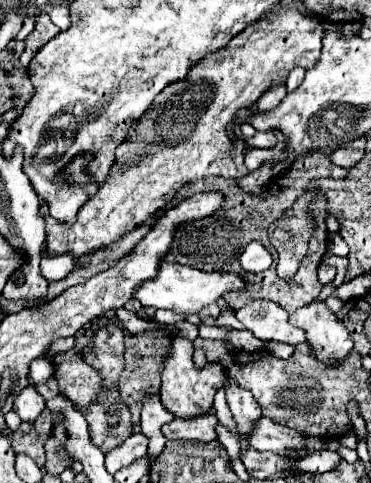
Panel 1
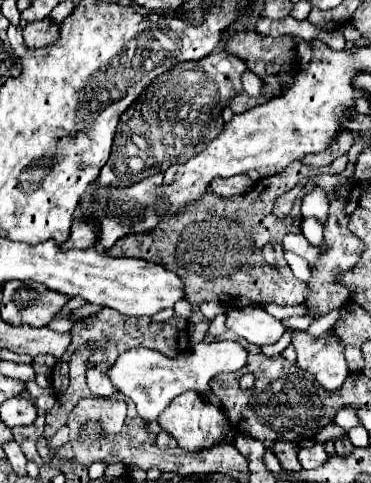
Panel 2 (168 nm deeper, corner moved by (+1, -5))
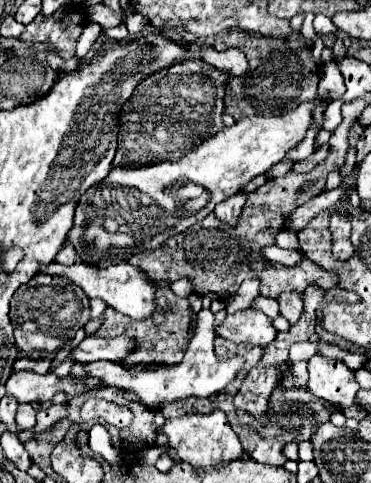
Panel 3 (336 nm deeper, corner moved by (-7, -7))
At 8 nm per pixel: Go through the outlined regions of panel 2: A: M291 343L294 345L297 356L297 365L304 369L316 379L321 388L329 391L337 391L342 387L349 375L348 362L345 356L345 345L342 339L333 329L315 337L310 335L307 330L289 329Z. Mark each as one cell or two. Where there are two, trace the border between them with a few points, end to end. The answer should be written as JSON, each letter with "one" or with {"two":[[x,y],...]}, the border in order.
{"A":"one"}

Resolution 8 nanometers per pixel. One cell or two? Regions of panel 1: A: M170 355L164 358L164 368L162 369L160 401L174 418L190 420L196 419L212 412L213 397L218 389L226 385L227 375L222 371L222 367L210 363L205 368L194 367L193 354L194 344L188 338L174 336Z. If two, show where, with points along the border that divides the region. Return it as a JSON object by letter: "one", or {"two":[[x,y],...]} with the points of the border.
{"A":"one"}

